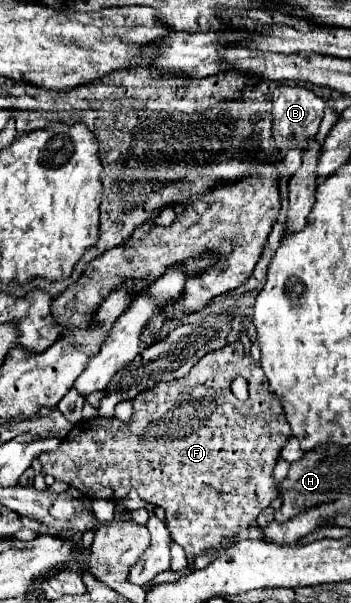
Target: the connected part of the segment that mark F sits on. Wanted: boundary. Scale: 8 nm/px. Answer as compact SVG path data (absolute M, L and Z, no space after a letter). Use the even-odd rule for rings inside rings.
M236 342L198 360L192 372L184 378L162 382L140 392L134 398L134 414L130 422L102 416L80 420L56 452L40 456L40 464L44 474L52 474L56 480L66 482L92 500L120 502L128 496L130 488L134 488L142 500L164 508L166 518L172 518L172 522L168 522L172 540L180 544L186 554L198 556L204 548L216 548L220 540L232 538L242 528L252 526L258 514L272 504L278 496L272 470L288 436L290 424L282 412L278 396L270 394L262 368L244 354L242 342ZM236 376L248 380L250 396L244 402L238 400L230 388Z

